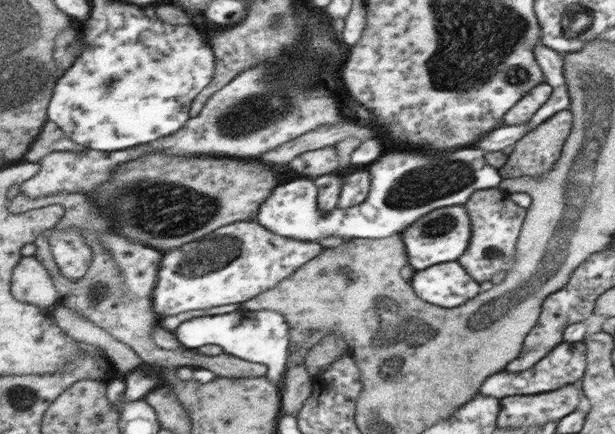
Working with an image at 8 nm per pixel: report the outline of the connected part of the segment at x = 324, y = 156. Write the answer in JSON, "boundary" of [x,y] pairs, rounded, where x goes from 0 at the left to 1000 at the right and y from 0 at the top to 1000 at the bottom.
{"boundary":[[[533,336],[486,357],[468,385],[488,399],[488,408],[514,415],[519,406],[543,396],[550,385],[550,371],[553,364],[548,362],[548,348],[541,336]]]}

